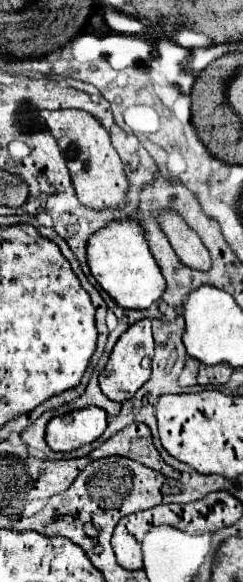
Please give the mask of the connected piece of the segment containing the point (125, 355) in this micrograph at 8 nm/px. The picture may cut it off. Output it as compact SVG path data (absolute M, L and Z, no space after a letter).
M141 319L135 325L131 325L117 341L109 355L109 363L105 371L99 375L99 387L111 401L127 401L135 395L135 391L151 377L151 369L141 367L143 357L153 355L153 335L151 335L151 321Z

